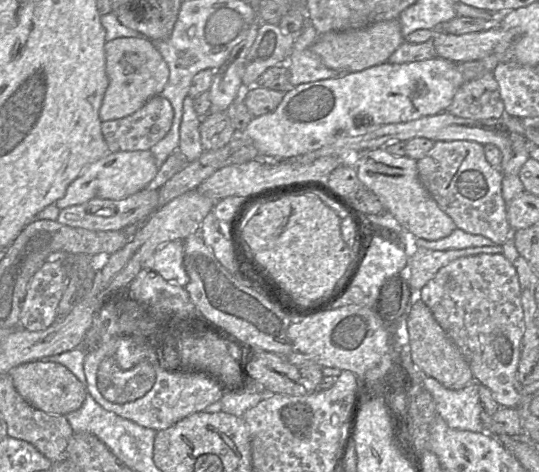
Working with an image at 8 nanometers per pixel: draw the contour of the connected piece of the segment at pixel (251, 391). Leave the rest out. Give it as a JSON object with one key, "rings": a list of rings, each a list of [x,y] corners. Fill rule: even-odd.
{"rings":[[[251,381],[241,391],[223,393],[219,402],[223,412],[241,417],[248,409],[271,395],[275,393],[270,393],[256,381]]]}

